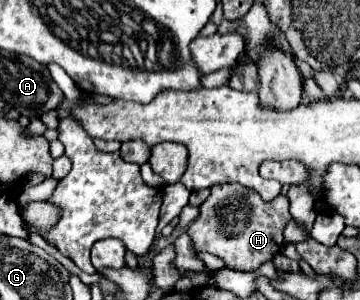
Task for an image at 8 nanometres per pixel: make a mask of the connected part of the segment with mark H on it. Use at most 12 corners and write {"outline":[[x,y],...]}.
{"outline":[[210,187],[188,227],[196,251],[256,271],[284,245],[286,195]]}

